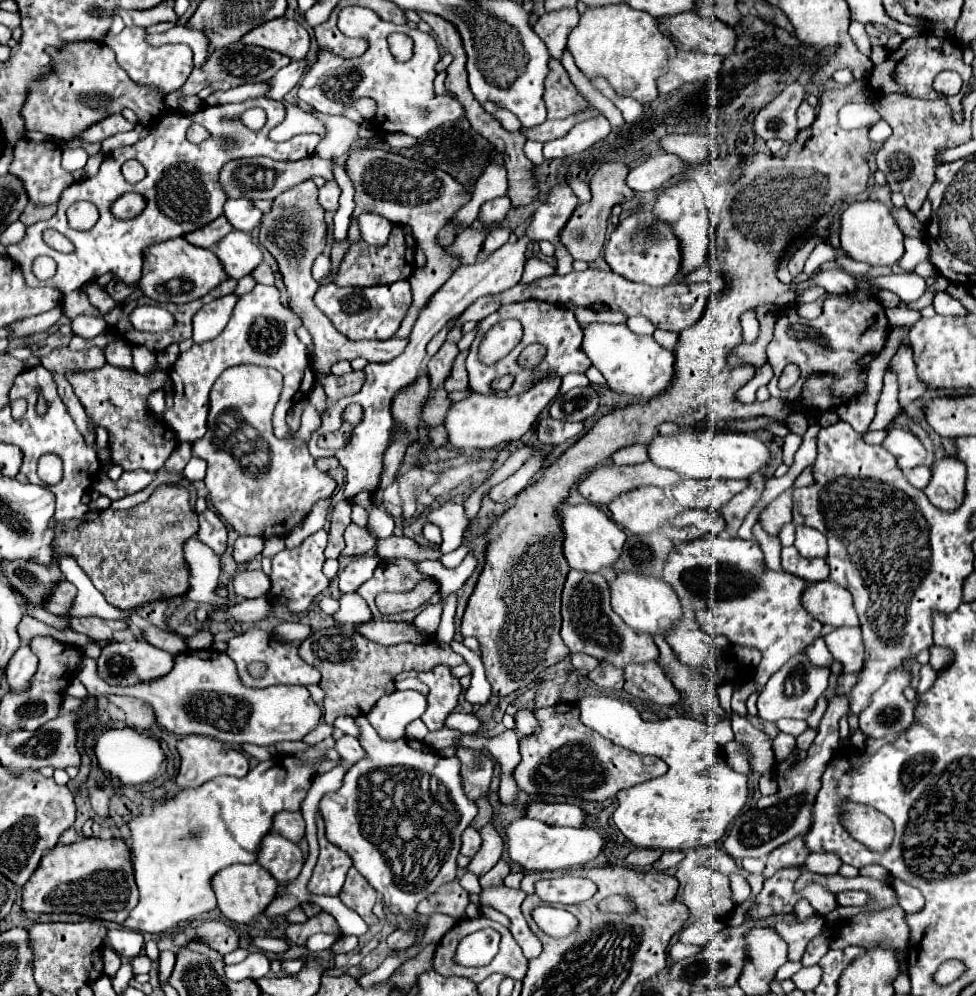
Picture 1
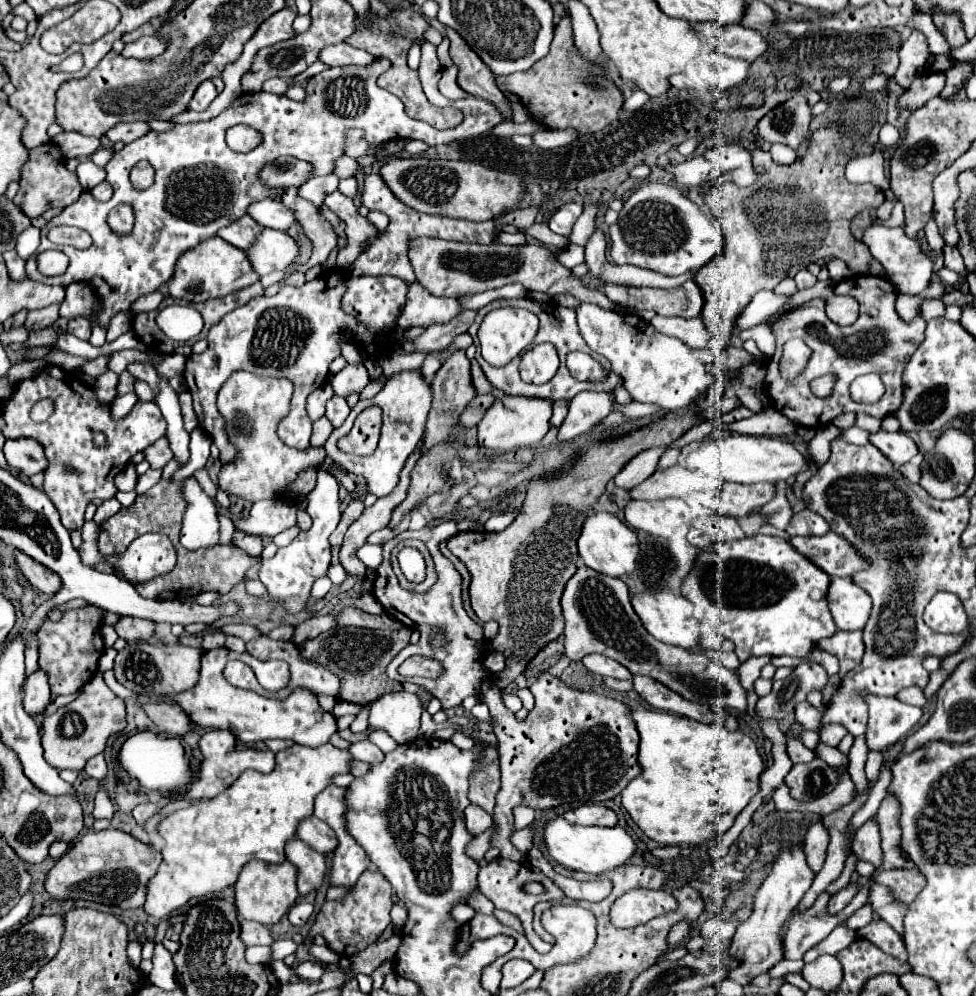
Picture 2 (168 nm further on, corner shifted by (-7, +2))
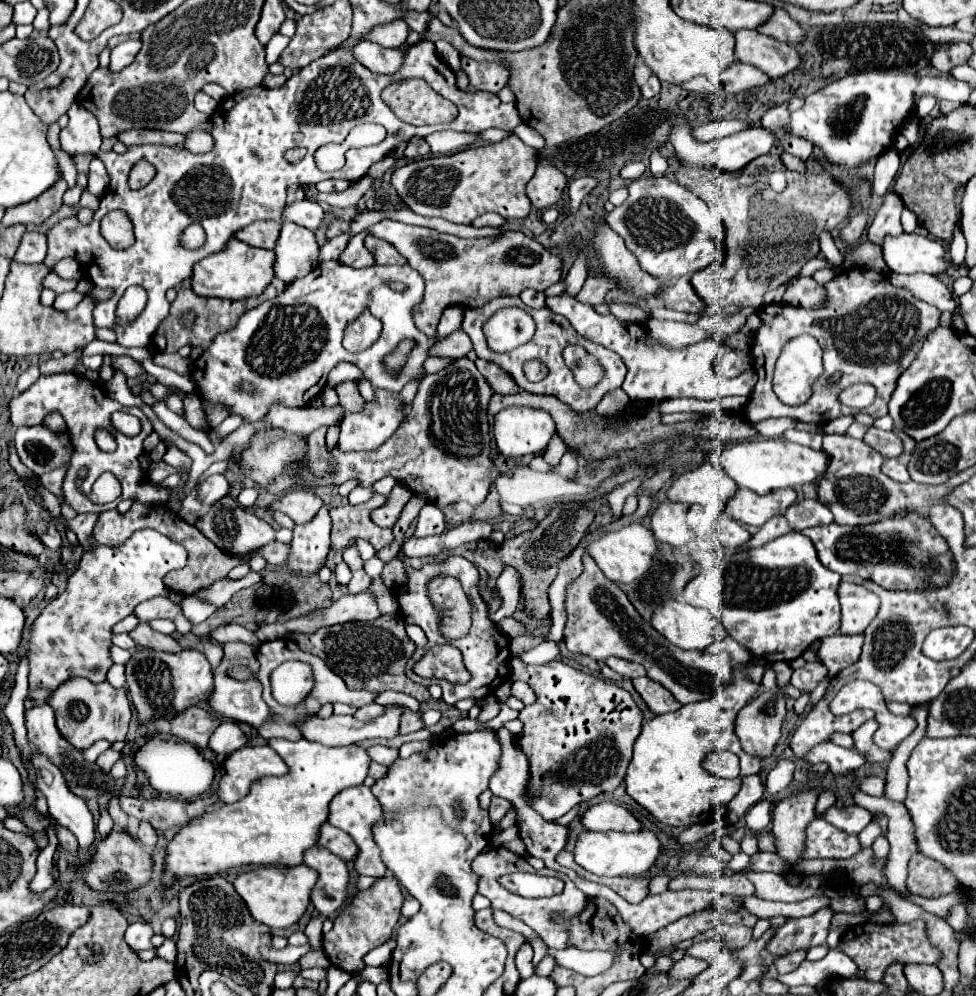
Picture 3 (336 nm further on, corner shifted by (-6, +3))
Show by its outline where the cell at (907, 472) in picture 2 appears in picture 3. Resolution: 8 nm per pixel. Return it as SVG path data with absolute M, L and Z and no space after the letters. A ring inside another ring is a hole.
M891 458L891 460L885 460L883 466L881 466L883 474L889 476L891 480L897 480L897 482L909 482L909 472L907 472L907 466L903 466L899 460Z

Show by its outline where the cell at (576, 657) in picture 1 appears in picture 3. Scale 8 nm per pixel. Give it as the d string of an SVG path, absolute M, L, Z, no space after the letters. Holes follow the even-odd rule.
M607 658L605 664L609 668L613 668L615 672L619 672L623 678L637 678L637 676L645 676L645 668L641 664L635 664L635 662L629 662L629 660L623 660L623 658Z

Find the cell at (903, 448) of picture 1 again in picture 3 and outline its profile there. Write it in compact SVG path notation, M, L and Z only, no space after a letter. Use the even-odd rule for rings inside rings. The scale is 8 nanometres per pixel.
M875 426L867 428L865 432L865 438L863 438L871 448L875 448L881 456L887 456L887 458L895 458L903 452L903 444L901 440L895 436L895 432L885 432L885 430L879 430Z

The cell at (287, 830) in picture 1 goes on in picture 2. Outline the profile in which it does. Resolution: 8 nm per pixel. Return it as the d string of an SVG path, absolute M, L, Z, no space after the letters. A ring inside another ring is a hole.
M306 817L302 823L298 823L296 837L302 839L312 849L316 849L318 853L330 853L334 851L336 845L334 831L316 817Z

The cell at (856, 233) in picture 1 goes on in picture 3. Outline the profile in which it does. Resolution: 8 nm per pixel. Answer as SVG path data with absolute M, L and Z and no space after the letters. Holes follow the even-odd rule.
M919 234L887 236L883 242L883 256L887 266L897 274L943 274L949 270L945 248L931 238Z

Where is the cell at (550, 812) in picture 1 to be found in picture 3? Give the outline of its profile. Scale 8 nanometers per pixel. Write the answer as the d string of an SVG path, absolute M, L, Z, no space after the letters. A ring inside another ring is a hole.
M601 802L597 806L591 806L583 818L583 826L587 830L595 832L637 832L641 830L641 822L623 806L613 804L613 802Z

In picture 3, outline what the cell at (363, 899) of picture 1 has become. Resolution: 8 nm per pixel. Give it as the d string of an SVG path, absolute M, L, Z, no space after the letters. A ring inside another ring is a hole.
M379 878L369 890L359 892L349 908L345 912L341 912L335 922L333 922L333 930L327 932L323 936L323 952L327 954L327 958L331 960L333 966L347 970L349 974L357 974L365 968L363 956L381 946L385 940L391 938L393 928L397 926L399 918L401 918L401 906L403 906L403 894L401 894L401 886L395 878Z

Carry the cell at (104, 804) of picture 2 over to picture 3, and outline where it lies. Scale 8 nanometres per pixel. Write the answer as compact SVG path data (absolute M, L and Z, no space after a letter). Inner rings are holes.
M109 748L107 752L103 752L103 754L97 758L97 766L99 766L101 770L109 772L109 770L111 770L111 766L113 766L117 760L119 760L119 752L117 752L117 750L113 750L113 748Z

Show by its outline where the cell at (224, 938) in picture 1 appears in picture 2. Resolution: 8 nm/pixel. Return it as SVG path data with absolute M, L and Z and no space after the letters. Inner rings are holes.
M240 919L240 939L242 943L246 943L246 947L250 945L270 945L272 937L268 933L268 929L260 923L250 923Z

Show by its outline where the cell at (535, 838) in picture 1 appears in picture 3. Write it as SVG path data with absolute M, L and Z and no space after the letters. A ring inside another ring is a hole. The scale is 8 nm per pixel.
M651 830L641 832L583 832L575 846L575 862L597 876L645 876L657 864L661 846Z

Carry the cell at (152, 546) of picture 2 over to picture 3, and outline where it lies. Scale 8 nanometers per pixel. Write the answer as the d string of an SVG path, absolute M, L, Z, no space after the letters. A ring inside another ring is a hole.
M145 528L137 530L125 544L111 548L101 546L91 538L93 550L85 552L79 568L69 576L69 586L63 594L51 600L51 604L45 606L43 614L37 618L37 622L31 628L31 642L29 642L29 684L31 688L57 688L57 684L65 682L71 676L83 676L95 682L103 682L109 668L113 666L111 660L111 638L113 638L113 626L121 622L125 616L133 612L133 608L149 600L153 596L165 596L165 584L163 576L171 570L179 570L185 566L187 552L181 548L181 544L175 544L167 536L161 536L157 530Z

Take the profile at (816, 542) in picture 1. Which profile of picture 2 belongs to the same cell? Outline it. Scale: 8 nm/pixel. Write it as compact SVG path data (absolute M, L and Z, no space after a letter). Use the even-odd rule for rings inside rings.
M804 509L804 511L794 513L794 517L792 517L786 531L788 531L790 537L794 537L794 535L804 535L804 537L818 535L820 537L820 535L826 535L830 531L830 527L820 515Z

